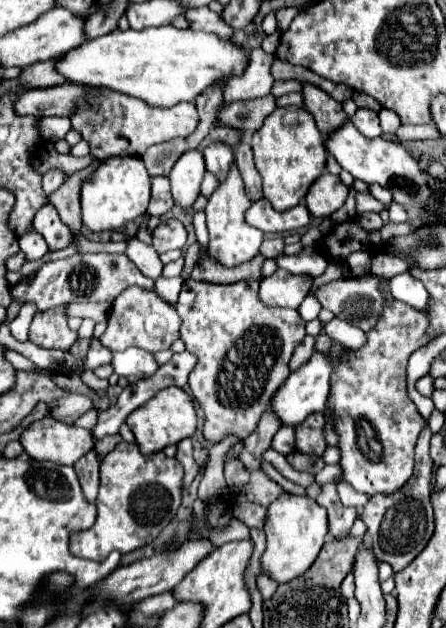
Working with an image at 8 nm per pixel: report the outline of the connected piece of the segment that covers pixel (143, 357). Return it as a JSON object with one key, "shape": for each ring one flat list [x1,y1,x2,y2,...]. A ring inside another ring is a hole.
{"shape":[[129,347,127,351,121,353,113,353,113,361,111,361,115,373,119,377,125,379,147,379,157,371,157,361,153,357,153,353,137,349,137,347]]}

